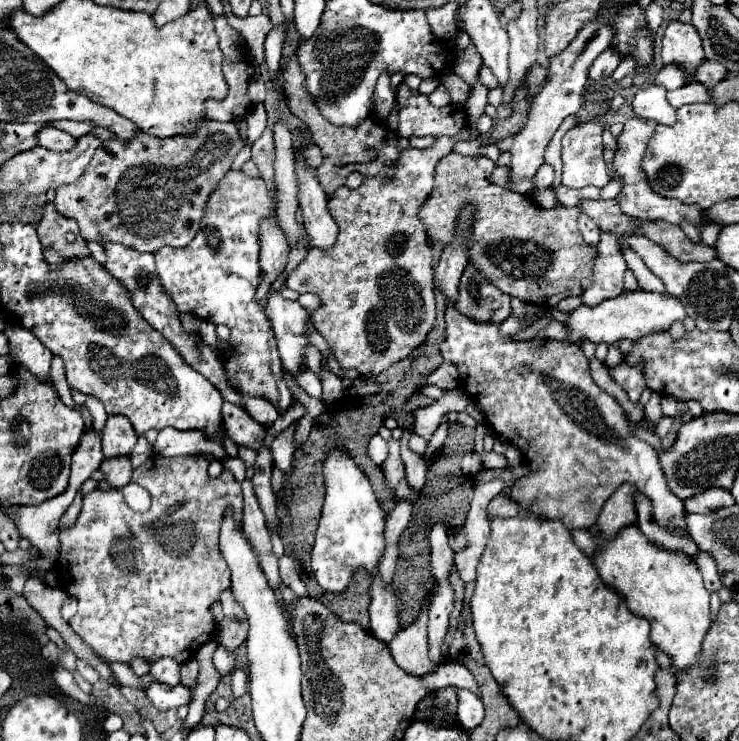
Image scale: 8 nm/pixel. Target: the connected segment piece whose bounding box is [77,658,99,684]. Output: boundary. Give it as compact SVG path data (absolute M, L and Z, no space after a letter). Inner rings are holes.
M77 658L77 670L79 670L81 676L83 676L85 680L89 680L91 684L95 684L95 682L99 680L99 672L97 672L89 662L85 662L85 660L81 660L81 658Z

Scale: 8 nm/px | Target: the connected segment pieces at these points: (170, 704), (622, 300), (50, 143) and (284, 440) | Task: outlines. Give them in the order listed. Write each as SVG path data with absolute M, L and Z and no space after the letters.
M155 682L147 688L147 696L151 698L153 706L157 710L169 710L169 708L179 708L179 706L189 706L193 700L193 692L185 686L169 686Z
M627 292L621 294L617 298L609 298L603 300L601 304L587 308L585 304L581 304L577 310L573 310L569 314L569 318L563 322L563 326L567 328L567 338L565 342L573 342L573 344L581 344L583 340L589 340L593 344L615 344L619 340L639 340L641 336L647 336L651 332L661 332L661 330L669 330L669 326L675 320L683 320L687 314L683 310L683 304L673 298L673 296L663 296L663 294L655 294L655 292Z
M47 126L43 128L39 134L39 146L47 148L47 150L55 150L55 152L67 152L69 148L73 148L77 144L77 138L71 136L69 132L63 132L59 128L53 128L53 126Z
M293 428L283 430L281 434L277 434L277 438L271 444L271 454L275 460L275 466L279 470L291 470L291 460L293 460Z

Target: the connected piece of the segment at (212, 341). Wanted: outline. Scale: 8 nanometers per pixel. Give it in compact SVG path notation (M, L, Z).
M201 322L201 326L199 326L199 334L201 334L201 338L203 338L209 346L217 348L217 334L215 334L215 326L213 326L213 324L209 324L209 322Z

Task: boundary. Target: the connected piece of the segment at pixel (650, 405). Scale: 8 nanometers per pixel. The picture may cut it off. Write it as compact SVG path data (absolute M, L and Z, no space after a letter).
M653 394L651 400L645 404L645 416L643 420L649 422L649 424L657 424L659 420L663 418L663 412L661 412L661 394Z

